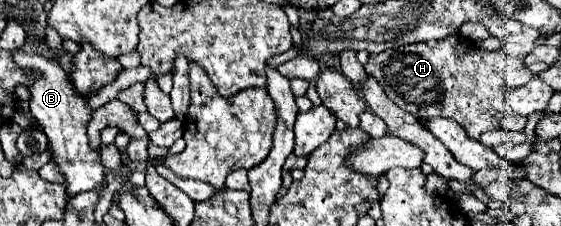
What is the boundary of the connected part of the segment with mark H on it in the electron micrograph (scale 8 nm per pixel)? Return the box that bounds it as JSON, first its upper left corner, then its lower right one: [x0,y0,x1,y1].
[364,18,540,138]

